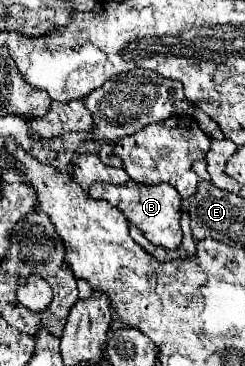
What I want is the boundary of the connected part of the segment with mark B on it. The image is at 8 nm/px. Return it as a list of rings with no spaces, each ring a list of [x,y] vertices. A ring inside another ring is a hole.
[[[129,180],[123,186],[101,182],[101,184],[95,184],[89,190],[89,196],[97,198],[97,200],[107,200],[115,208],[119,208],[127,216],[127,220],[131,224],[135,224],[147,236],[147,240],[151,244],[163,246],[163,248],[169,248],[169,250],[179,248],[179,242],[181,242],[181,226],[179,226],[181,196],[179,196],[179,192],[173,186],[167,186],[167,184],[145,186],[145,184],[133,182],[133,180]],[[167,226],[169,226],[169,234],[165,234]]]

